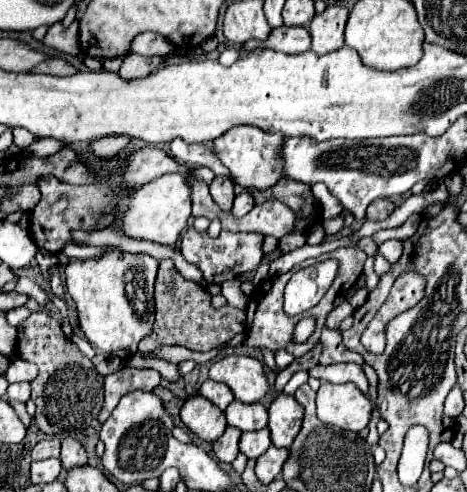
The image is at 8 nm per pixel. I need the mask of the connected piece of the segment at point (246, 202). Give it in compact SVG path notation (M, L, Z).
M243 190L241 194L237 194L237 196L235 196L235 204L233 204L233 210L231 210L231 212L233 212L235 216L245 216L253 206L255 206L253 196L251 196L249 192L245 192L245 190Z

